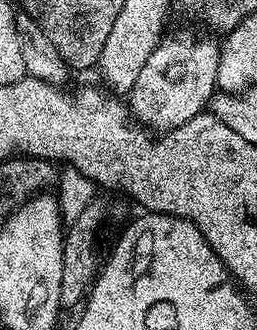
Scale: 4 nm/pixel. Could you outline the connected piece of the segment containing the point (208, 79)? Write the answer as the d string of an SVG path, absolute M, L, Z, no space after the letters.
M168 37L164 38L156 45L152 53L150 53L148 60L145 61L145 65L143 65L141 68L141 73L139 73L137 76L137 81L135 81L133 84L133 87L129 94L129 101L131 101L131 103L129 102L130 114L134 116L134 118L136 115L136 117L140 119L140 121L138 120L138 122L142 124L144 128L150 129L152 132L155 133L166 133L172 131L173 129L177 129L181 125L185 125L185 121L189 121L193 117L204 114L205 108L208 106L208 104L210 104L212 95L216 94L217 91L217 73L219 72L219 48L220 44L218 42L210 43L210 41L207 39L168 39Z

